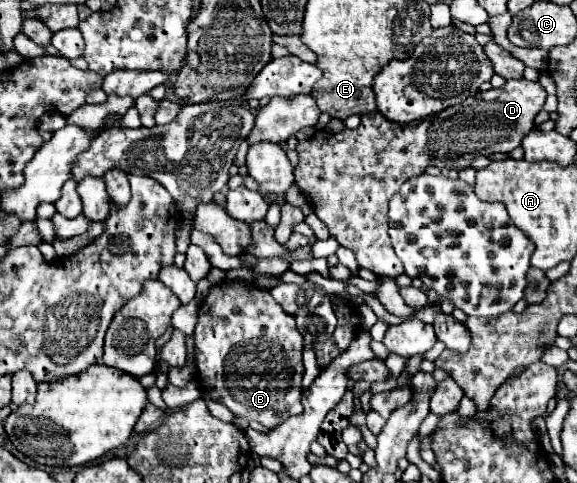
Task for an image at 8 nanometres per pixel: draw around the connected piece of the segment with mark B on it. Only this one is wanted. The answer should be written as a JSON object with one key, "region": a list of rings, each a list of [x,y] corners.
{"region":[[[217,284],[205,298],[199,320],[195,326],[195,358],[199,366],[197,382],[209,396],[223,402],[235,416],[245,420],[257,420],[265,428],[277,426],[289,416],[301,414],[301,378],[303,378],[303,338],[295,326],[295,320],[283,312],[283,308],[271,298],[271,292],[259,286],[245,284]]]}

